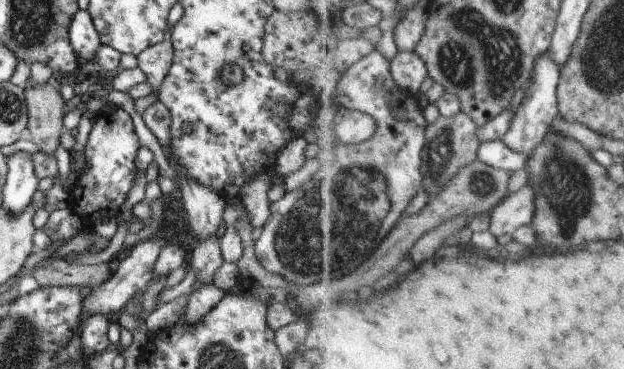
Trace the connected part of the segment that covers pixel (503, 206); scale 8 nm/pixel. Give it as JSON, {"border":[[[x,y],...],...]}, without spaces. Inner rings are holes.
{"border":[[[530,180],[527,184],[522,187],[518,192],[511,193],[507,198],[505,198],[498,206],[495,206],[492,210],[490,210],[490,230],[489,232],[494,236],[503,236],[504,234],[509,237],[515,230],[521,229],[523,226],[527,224],[531,224],[533,218],[536,214],[536,195],[534,194],[534,189],[530,186]]]}

